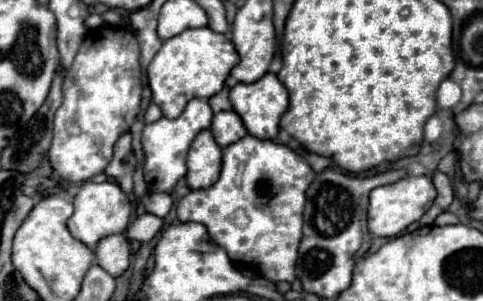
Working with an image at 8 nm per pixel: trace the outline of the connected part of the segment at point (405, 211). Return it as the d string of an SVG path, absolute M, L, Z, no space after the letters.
M429 175L405 177L399 179L397 183L373 189L369 195L369 211L367 211L369 231L377 237L395 237L403 233L411 223L419 221L425 215L425 211L433 205L435 197L437 197L437 189Z

